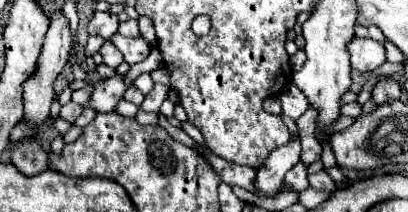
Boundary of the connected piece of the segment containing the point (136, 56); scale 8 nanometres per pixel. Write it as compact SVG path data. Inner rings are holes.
M114 34L114 36L110 38L110 42L124 54L124 60L126 60L128 64L136 64L136 62L144 60L144 58L150 54L150 46L148 46L140 36L136 36L136 38L126 38L126 36L122 36L122 34Z

